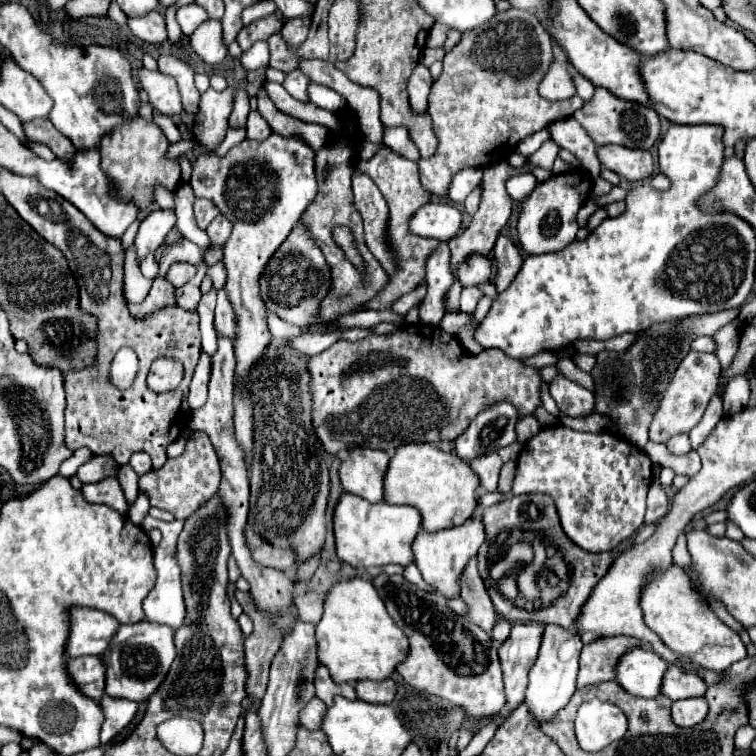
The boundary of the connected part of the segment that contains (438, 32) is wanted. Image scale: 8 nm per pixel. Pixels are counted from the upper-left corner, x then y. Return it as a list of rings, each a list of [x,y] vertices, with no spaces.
[[[435,23],[433,28],[430,30],[428,37],[426,39],[427,48],[435,48],[442,46],[445,43],[448,31],[452,28],[441,23]]]

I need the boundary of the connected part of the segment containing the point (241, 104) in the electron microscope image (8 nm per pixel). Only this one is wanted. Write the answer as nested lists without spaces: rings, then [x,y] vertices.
[[[238,91],[236,99],[234,99],[234,109],[230,115],[230,127],[244,127],[248,111],[250,111],[248,95],[246,95],[246,91]]]

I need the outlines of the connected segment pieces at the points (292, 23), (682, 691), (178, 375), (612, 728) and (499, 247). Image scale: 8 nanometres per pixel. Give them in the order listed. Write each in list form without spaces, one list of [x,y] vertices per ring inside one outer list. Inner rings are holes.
[[[302,17],[302,19],[290,19],[284,29],[282,29],[282,39],[286,41],[286,45],[292,49],[296,49],[298,45],[302,45],[306,41],[308,35],[308,27],[310,27],[310,17]]]
[[[670,665],[666,675],[664,675],[664,679],[662,679],[660,693],[670,697],[672,701],[678,701],[678,699],[704,695],[706,693],[706,685],[698,675],[686,673],[684,669],[680,669],[676,665]]]
[[[158,357],[154,359],[150,373],[148,373],[148,387],[154,393],[166,393],[172,391],[180,385],[184,375],[182,363],[178,359],[170,359],[170,357]]]
[[[594,699],[578,709],[574,727],[582,749],[600,751],[626,735],[626,715],[616,705]]]
[[[498,237],[496,247],[494,247],[494,261],[496,261],[496,277],[494,277],[494,287],[498,293],[504,293],[516,273],[522,267],[522,255],[518,247],[508,239],[508,237]]]

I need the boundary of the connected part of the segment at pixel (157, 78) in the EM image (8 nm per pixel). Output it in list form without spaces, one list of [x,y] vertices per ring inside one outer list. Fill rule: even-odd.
[[[140,69],[140,87],[148,93],[154,111],[174,117],[182,113],[182,97],[176,81],[160,71]]]

